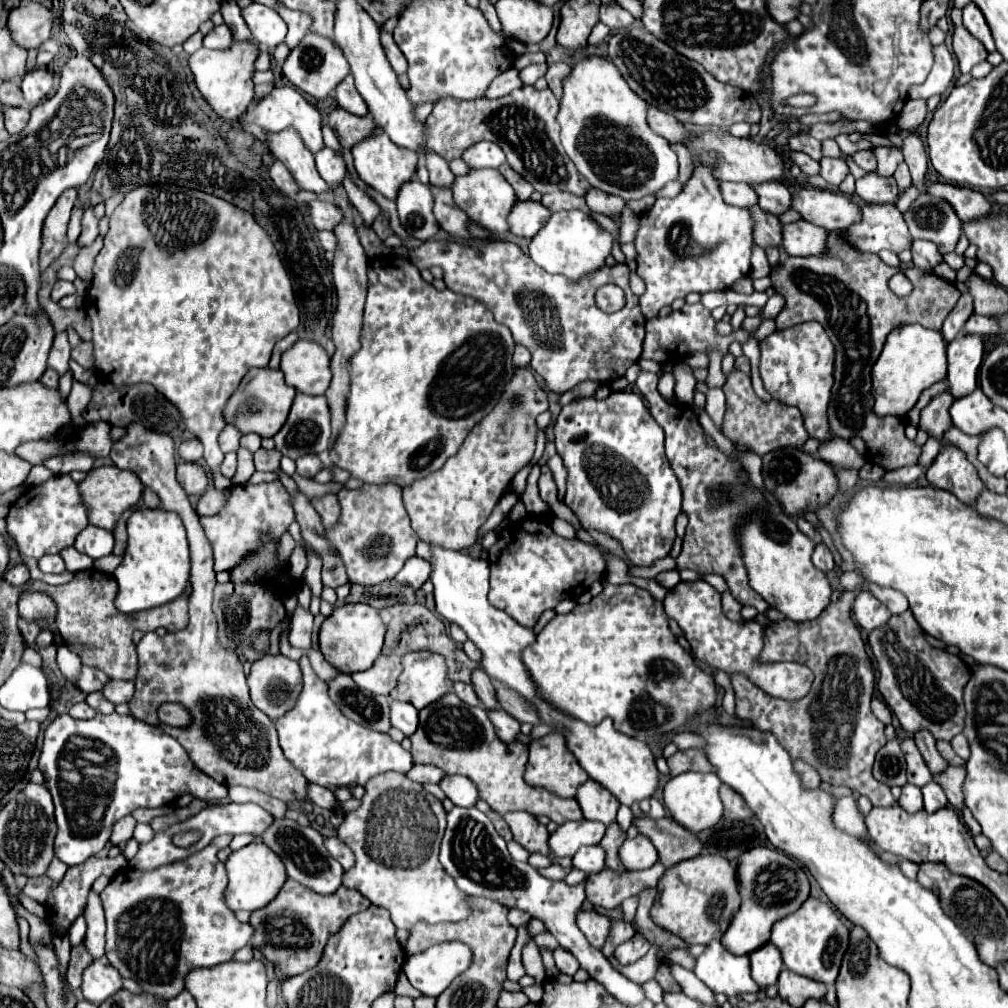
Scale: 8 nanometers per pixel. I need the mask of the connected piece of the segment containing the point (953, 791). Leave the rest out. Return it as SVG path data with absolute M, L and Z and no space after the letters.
M949 767L949 771L941 775L933 775L935 783L939 783L949 799L949 805L955 807L957 811L963 811L965 807L965 795L963 795L963 781L967 777L965 767Z

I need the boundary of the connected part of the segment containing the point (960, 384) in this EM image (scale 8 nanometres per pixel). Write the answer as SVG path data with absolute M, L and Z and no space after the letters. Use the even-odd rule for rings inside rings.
M959 335L947 345L947 359L949 359L947 381L951 387L949 391L955 399L975 391L983 353L985 349L981 335Z

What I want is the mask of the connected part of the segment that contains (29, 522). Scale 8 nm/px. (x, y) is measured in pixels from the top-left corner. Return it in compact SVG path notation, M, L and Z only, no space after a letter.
M55 475L37 487L25 489L25 493L11 505L5 521L9 535L17 541L19 553L41 559L43 555L55 555L73 545L79 531L89 525L89 511L83 505L77 483L69 475Z

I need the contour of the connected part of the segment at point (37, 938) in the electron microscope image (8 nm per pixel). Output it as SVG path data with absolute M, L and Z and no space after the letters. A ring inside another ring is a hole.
M6 886L10 902L15 906L16 914L25 918L29 923L30 930L28 939L33 942L40 942L53 947L50 926L38 916L29 913L18 901L18 898L11 894Z

